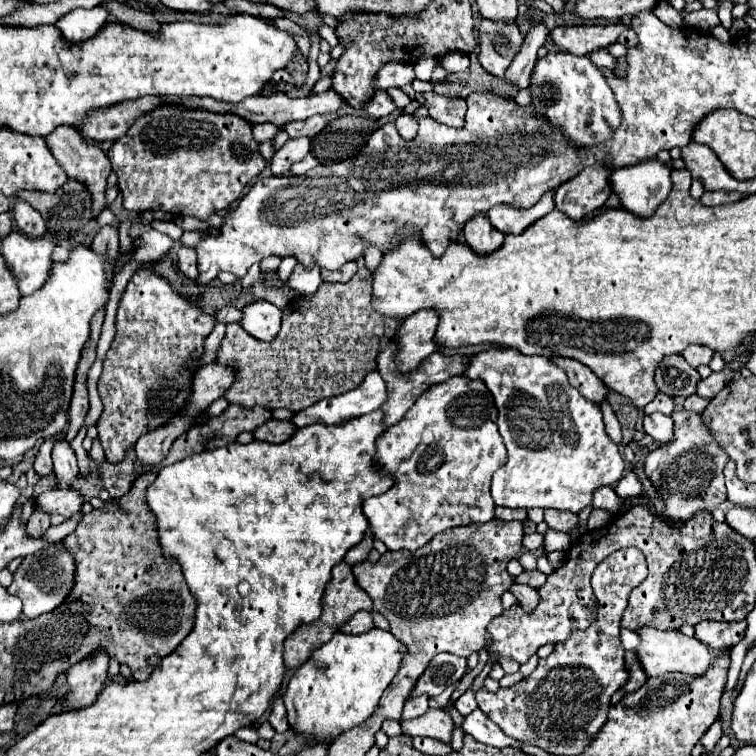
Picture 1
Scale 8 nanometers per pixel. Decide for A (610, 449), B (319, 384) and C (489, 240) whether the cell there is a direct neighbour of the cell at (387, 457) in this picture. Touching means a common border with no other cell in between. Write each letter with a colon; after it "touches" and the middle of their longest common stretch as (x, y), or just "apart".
A: touches (506, 460)
B: apart
C: apart

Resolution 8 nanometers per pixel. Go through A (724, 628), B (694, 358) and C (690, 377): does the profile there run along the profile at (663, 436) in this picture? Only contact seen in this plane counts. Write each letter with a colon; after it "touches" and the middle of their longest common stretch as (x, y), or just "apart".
A: apart
B: apart
C: apart

